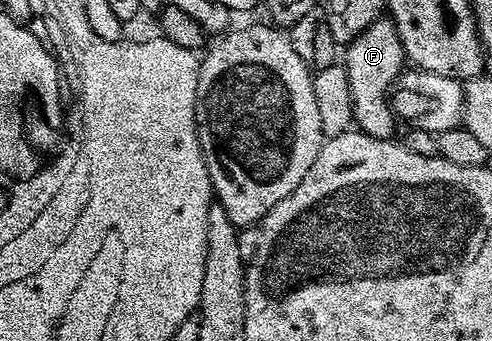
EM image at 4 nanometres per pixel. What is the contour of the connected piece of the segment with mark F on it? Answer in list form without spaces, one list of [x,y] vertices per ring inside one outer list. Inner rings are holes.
[[[388,17],[374,21],[344,48],[343,66],[347,73],[347,81],[351,85],[353,122],[363,134],[376,139],[394,138],[393,130],[399,123],[391,106],[391,88],[401,76],[406,63],[405,50],[401,48],[399,33],[393,20]]]

